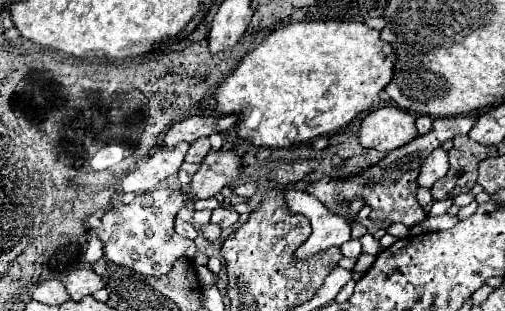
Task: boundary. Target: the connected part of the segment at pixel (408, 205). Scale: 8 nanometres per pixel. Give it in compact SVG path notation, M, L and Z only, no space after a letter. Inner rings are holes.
M457 116L457 118L437 118L433 122L433 130L425 136L419 136L415 140L411 140L411 144L405 144L399 150L389 152L379 164L371 166L369 170L349 178L349 180L331 180L331 178L323 178L319 182L313 182L307 186L307 192L317 196L327 210L335 212L337 206L341 206L341 202L351 202L357 196L363 198L365 204L371 206L371 214L369 218L375 222L401 222L405 226L415 226L419 222L423 222L427 218L427 214L423 212L423 208L419 206L417 198L415 198L415 188L417 188L417 176L419 176L419 168L421 162L435 150L439 148L445 140L453 140L457 134L469 134L469 130L475 124L475 116Z

